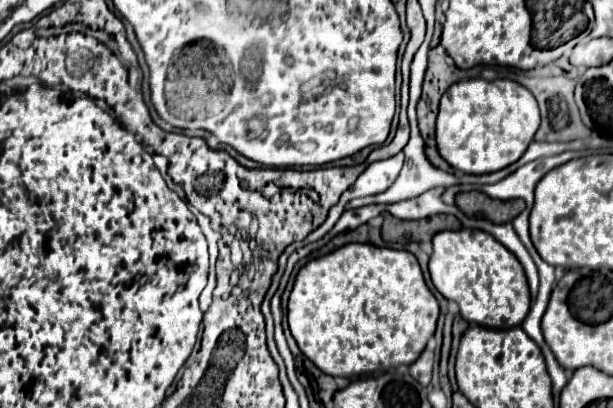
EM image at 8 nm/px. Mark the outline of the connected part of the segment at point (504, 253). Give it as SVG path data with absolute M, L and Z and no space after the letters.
M481 229L435 233L429 273L435 289L445 299L457 301L461 317L469 323L491 329L511 329L521 325L529 311L531 297L521 263L505 245Z

